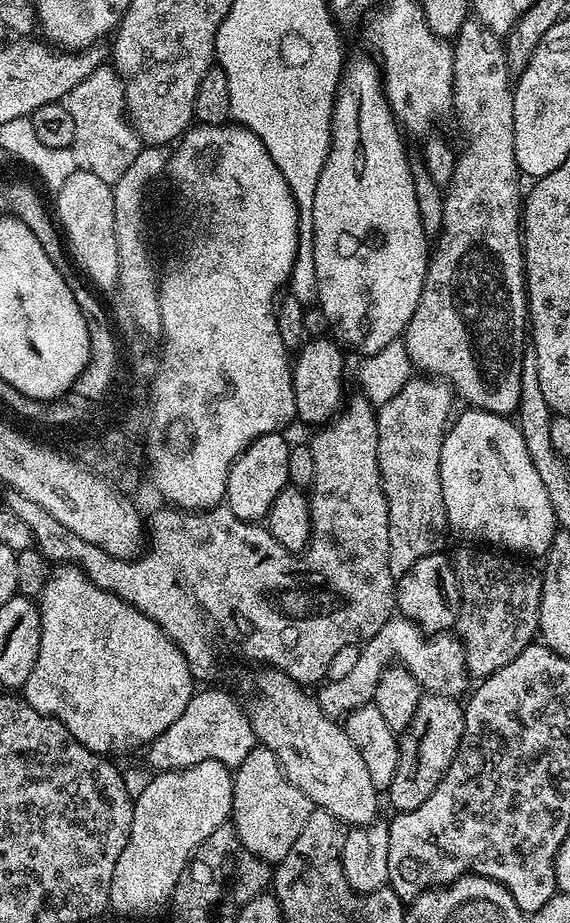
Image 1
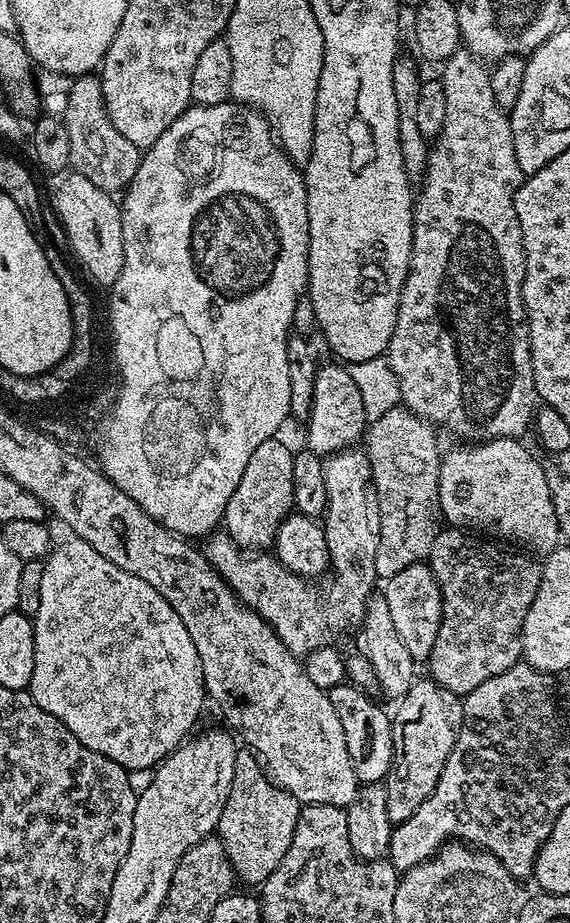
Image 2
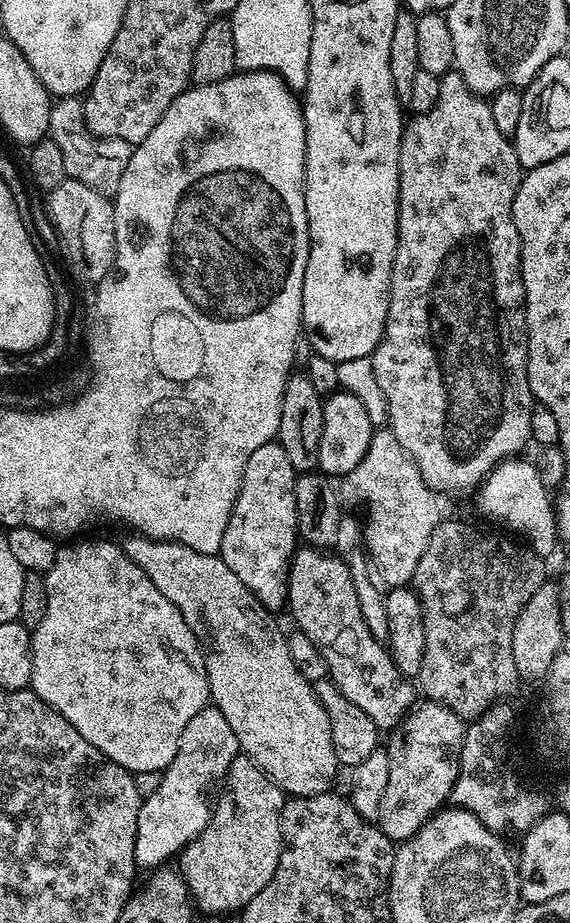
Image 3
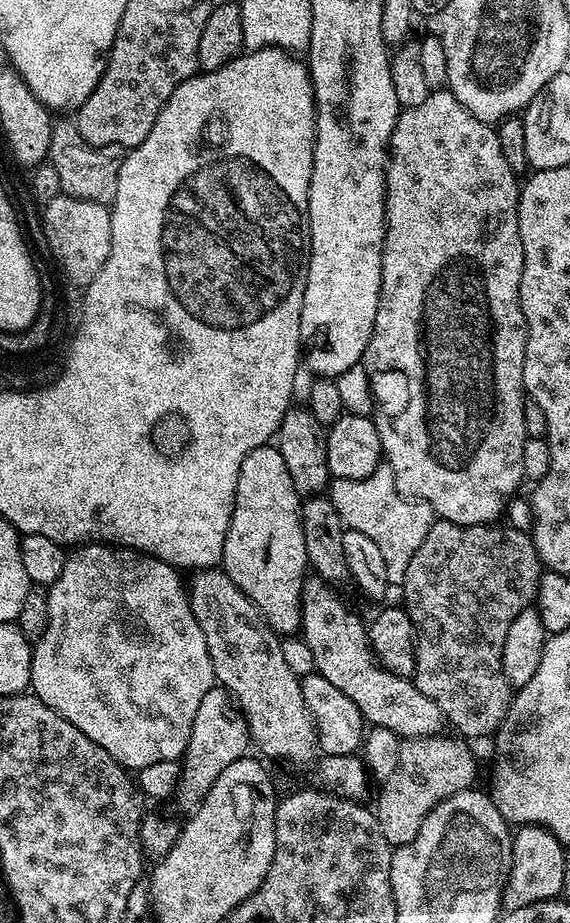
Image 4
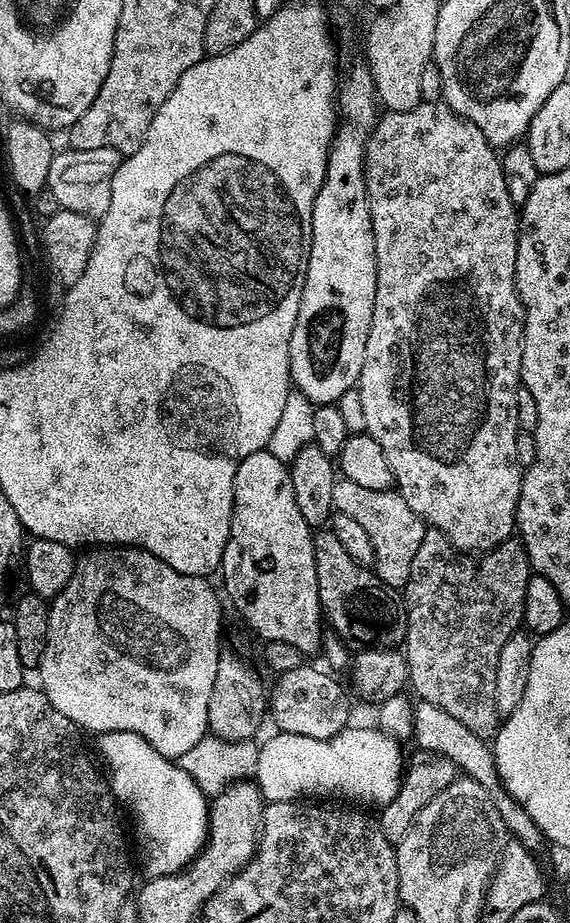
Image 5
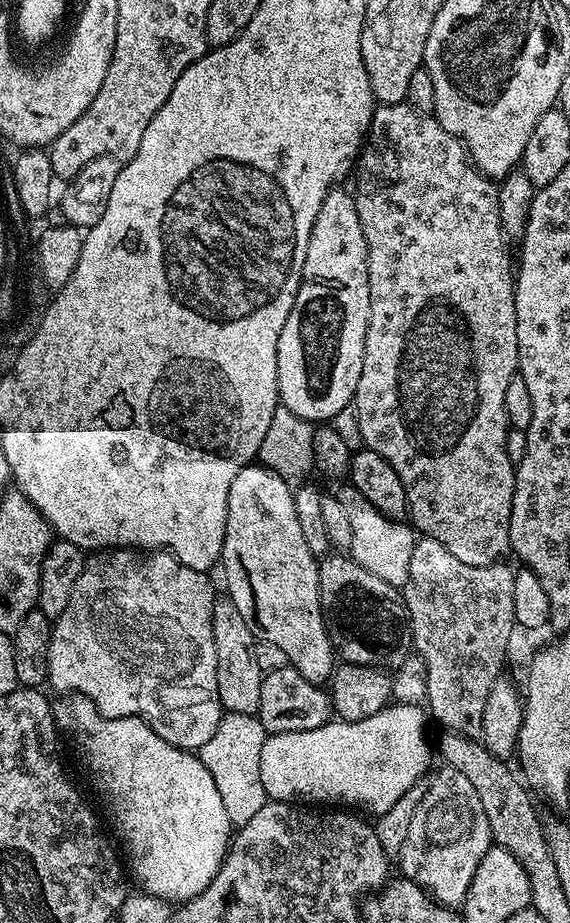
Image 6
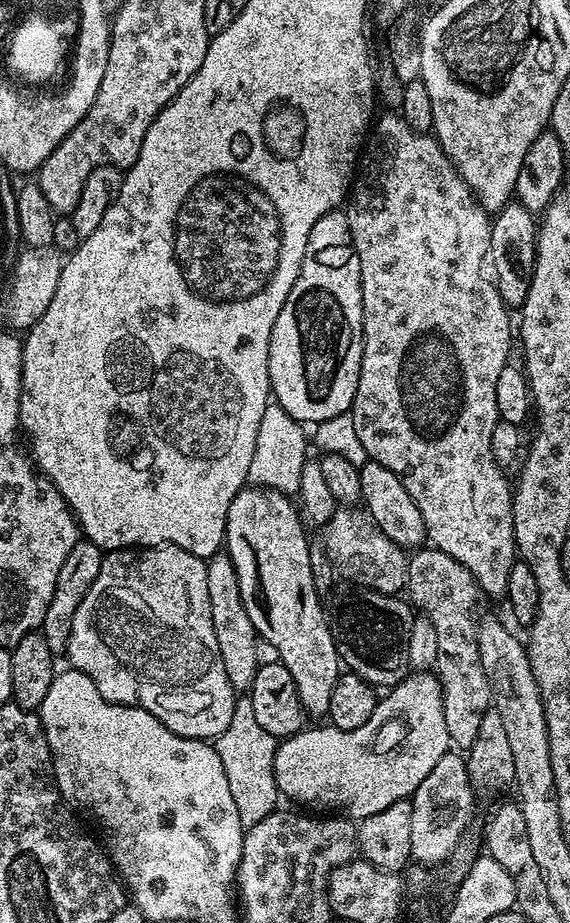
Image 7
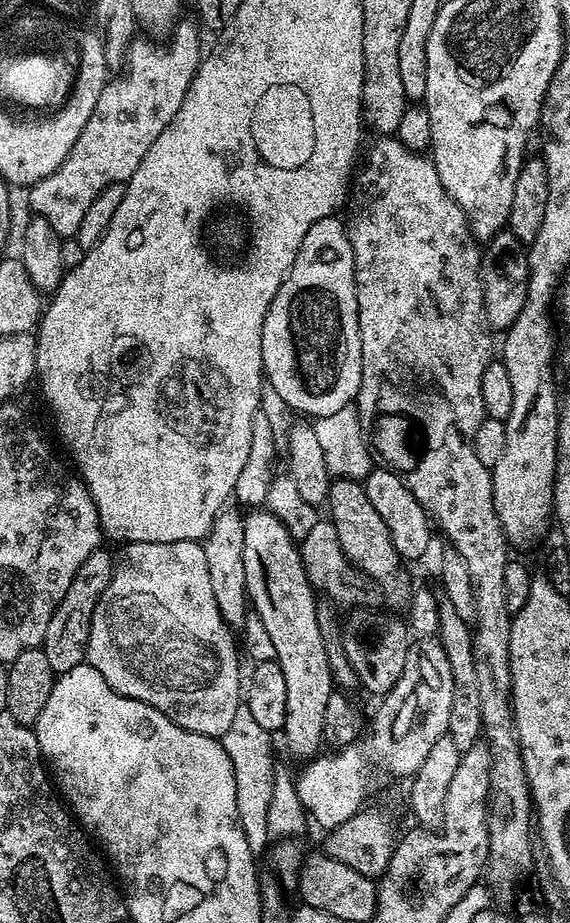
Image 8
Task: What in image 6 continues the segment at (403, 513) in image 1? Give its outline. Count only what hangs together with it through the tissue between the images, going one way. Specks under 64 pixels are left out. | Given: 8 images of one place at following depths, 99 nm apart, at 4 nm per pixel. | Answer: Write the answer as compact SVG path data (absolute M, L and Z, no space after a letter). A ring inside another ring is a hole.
M345 486L335 489L338 502L342 502L347 516L350 518L350 526L354 528L354 538L350 555L370 574L378 574L382 582L386 582L396 589L403 589L406 578L410 578L410 558L414 555L414 546L418 536L407 523L399 520L391 520L386 514L382 514L374 506L374 502L366 502L358 489Z

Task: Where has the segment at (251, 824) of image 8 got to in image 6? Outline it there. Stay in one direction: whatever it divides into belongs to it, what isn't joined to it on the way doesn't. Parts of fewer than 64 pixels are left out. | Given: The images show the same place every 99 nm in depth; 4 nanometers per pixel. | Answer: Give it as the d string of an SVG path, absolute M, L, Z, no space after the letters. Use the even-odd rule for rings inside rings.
M237 712L225 713L221 717L218 730L211 736L209 742L198 749L200 761L211 772L222 802L226 807L227 816L235 827L240 827L254 818L262 806L268 803L265 787L262 786L261 756L268 733L262 726L259 717Z

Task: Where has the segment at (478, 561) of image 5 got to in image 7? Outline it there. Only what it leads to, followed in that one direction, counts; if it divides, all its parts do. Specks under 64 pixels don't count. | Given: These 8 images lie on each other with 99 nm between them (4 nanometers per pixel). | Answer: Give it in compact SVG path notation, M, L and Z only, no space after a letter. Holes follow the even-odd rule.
M424 546L408 556L406 596L432 623L434 634L438 634L438 658L434 665L434 675L440 679L442 690L443 735L445 732L457 744L453 744L457 749L472 748L474 738L478 738L482 714L490 711L492 703L492 691L486 682L482 658L478 654L476 603L482 600L480 587L470 570L462 566L462 562L450 558L450 554L441 548Z

